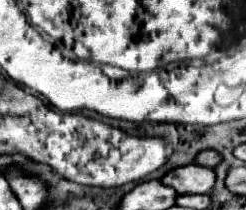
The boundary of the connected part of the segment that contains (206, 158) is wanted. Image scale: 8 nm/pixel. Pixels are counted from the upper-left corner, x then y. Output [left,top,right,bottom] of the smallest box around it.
[197,150,221,168]

